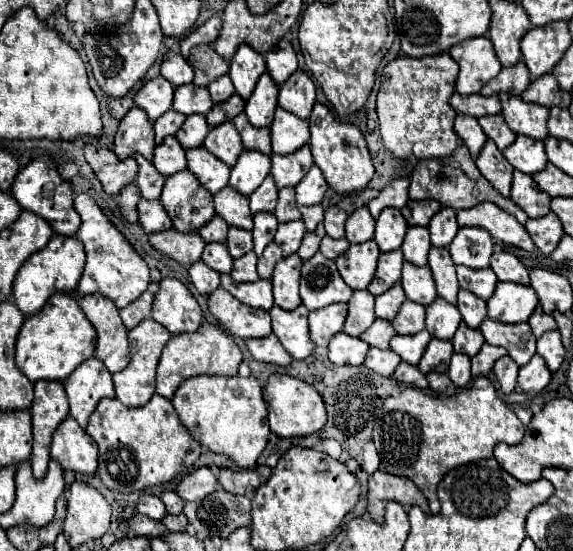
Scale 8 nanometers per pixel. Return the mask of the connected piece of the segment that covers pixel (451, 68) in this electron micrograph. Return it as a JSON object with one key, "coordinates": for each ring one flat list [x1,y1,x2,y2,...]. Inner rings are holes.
{"coordinates":[[448,52,420,58,398,56,384,66,376,112,386,150,398,158,444,158,462,146,462,138,452,128,456,112,450,106,456,76,458,64]]}

